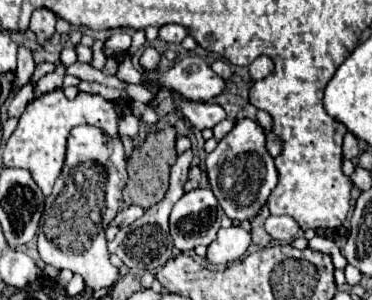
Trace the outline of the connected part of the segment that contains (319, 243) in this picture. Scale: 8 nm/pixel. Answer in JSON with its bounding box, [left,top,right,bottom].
[309,236,347,268]

